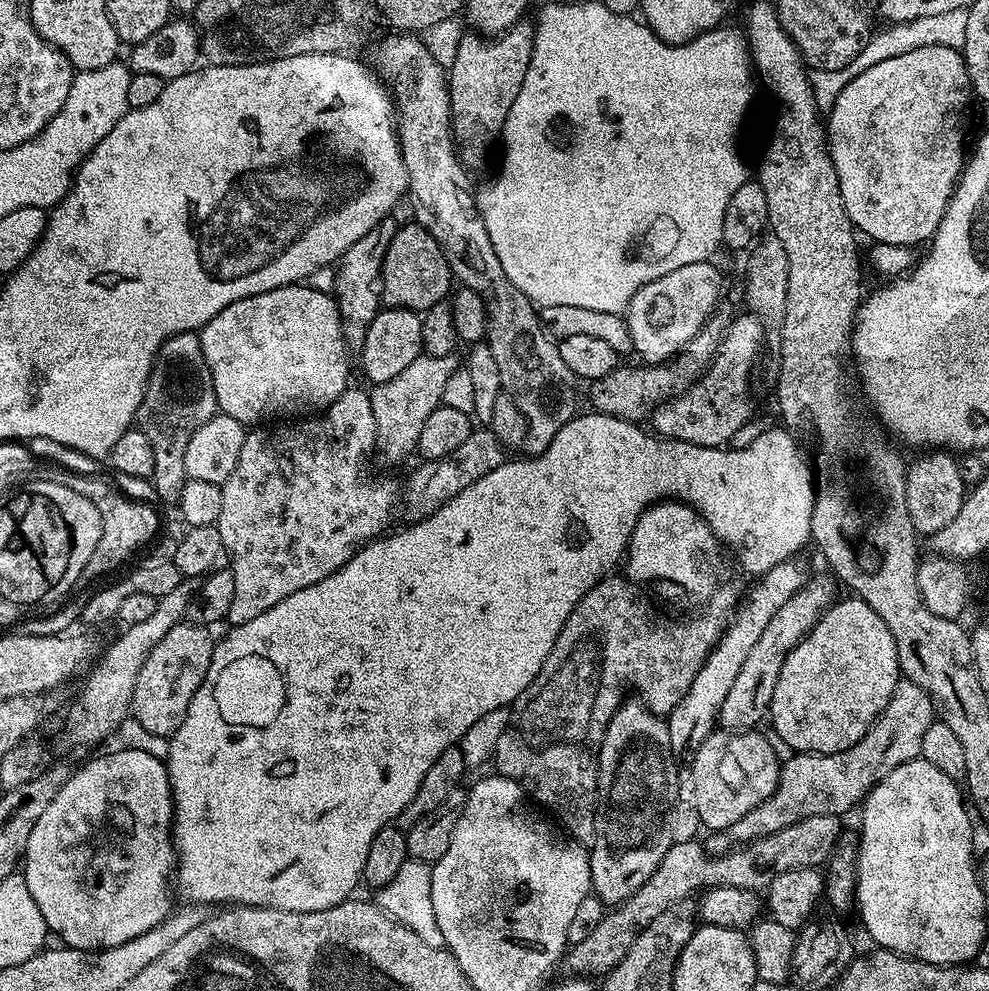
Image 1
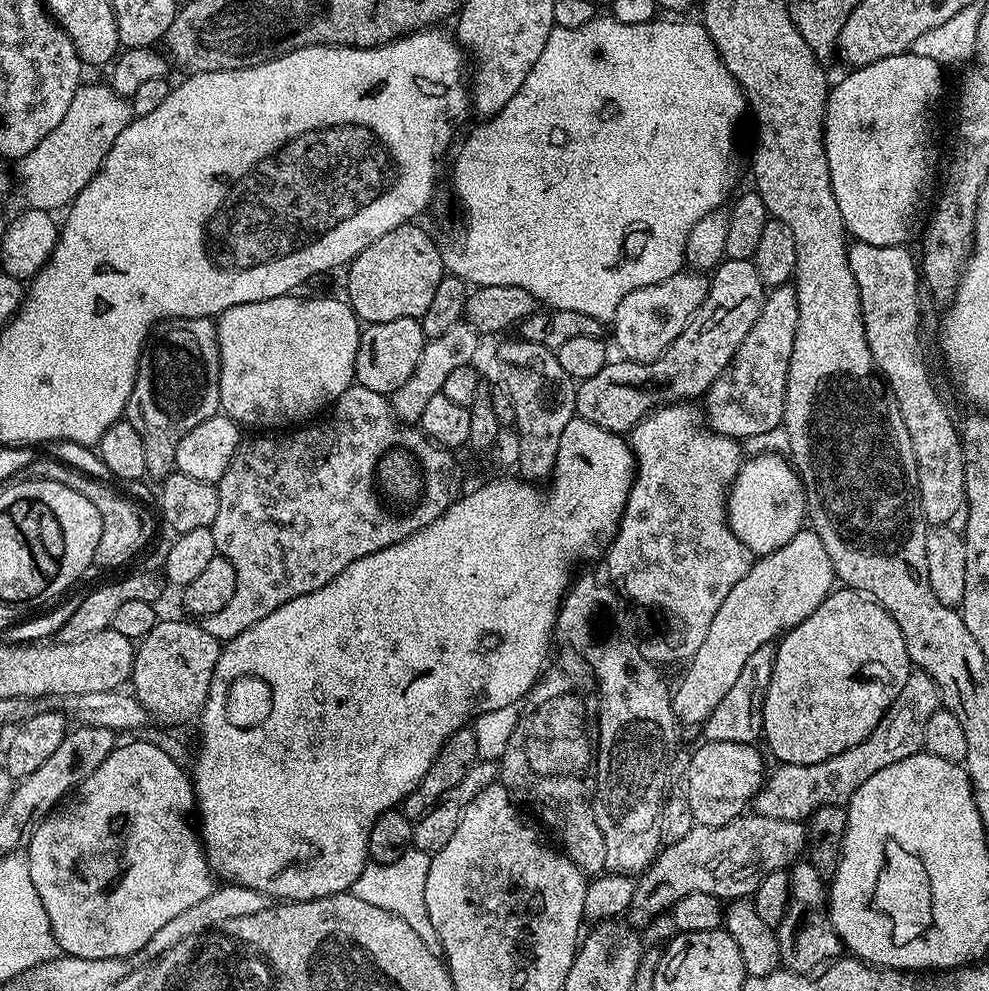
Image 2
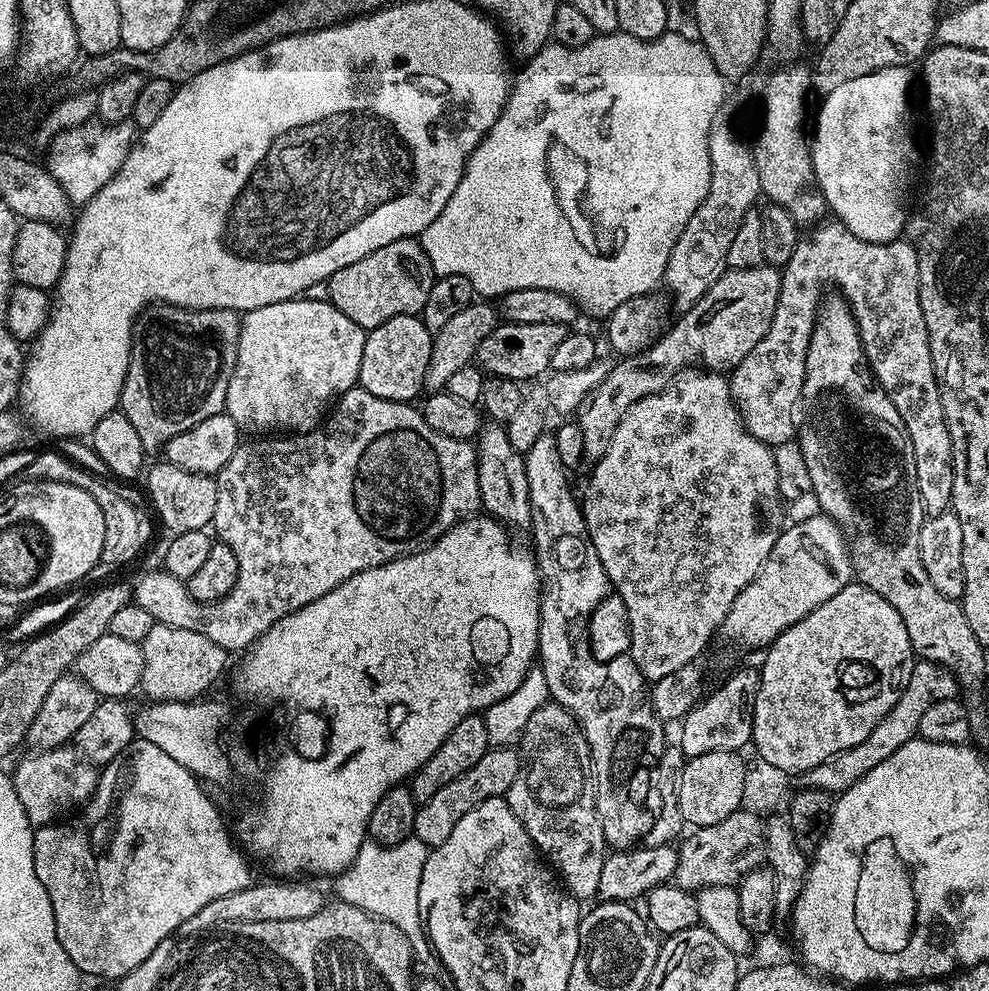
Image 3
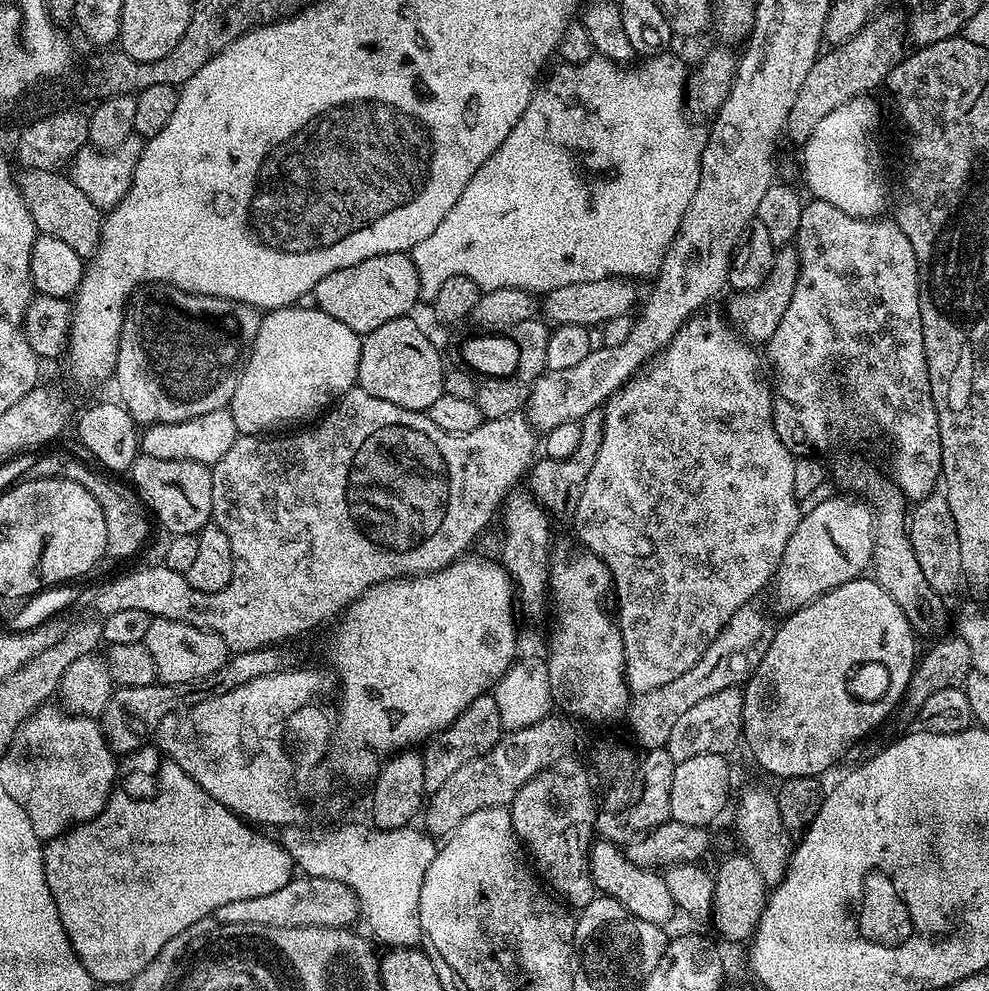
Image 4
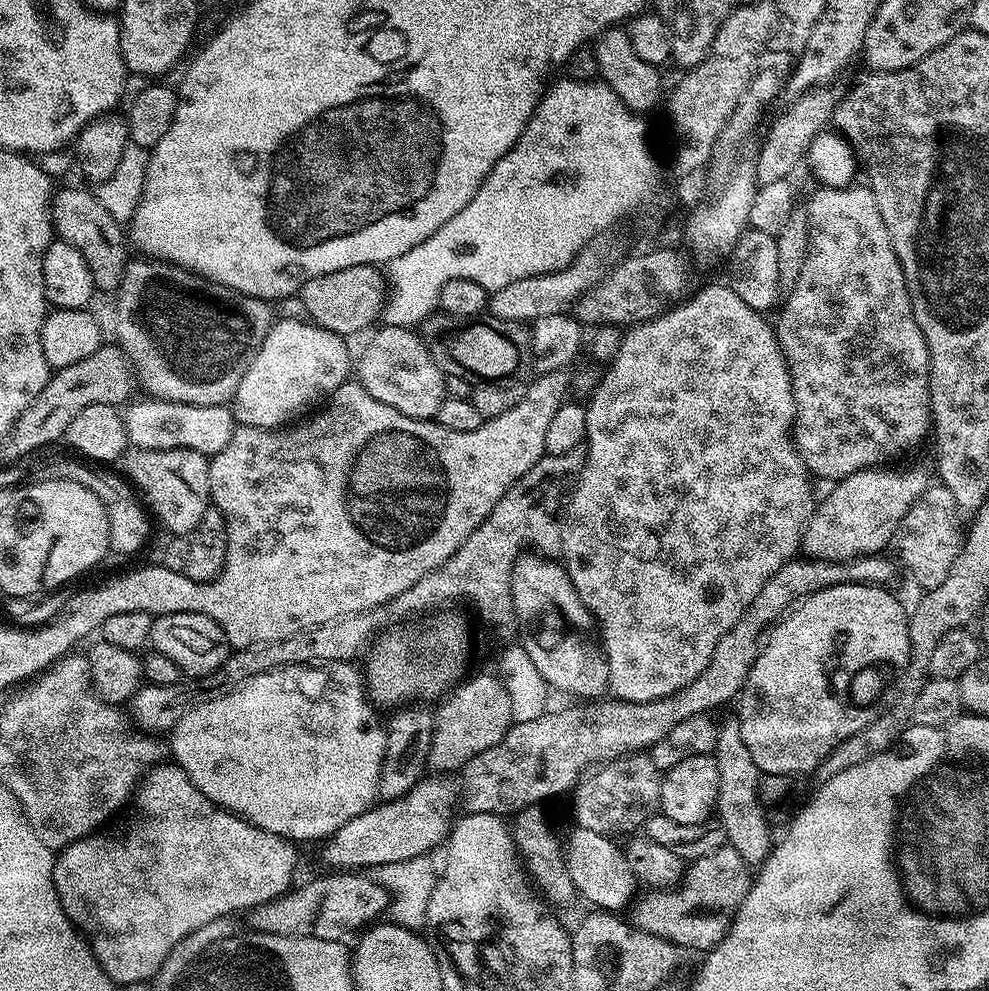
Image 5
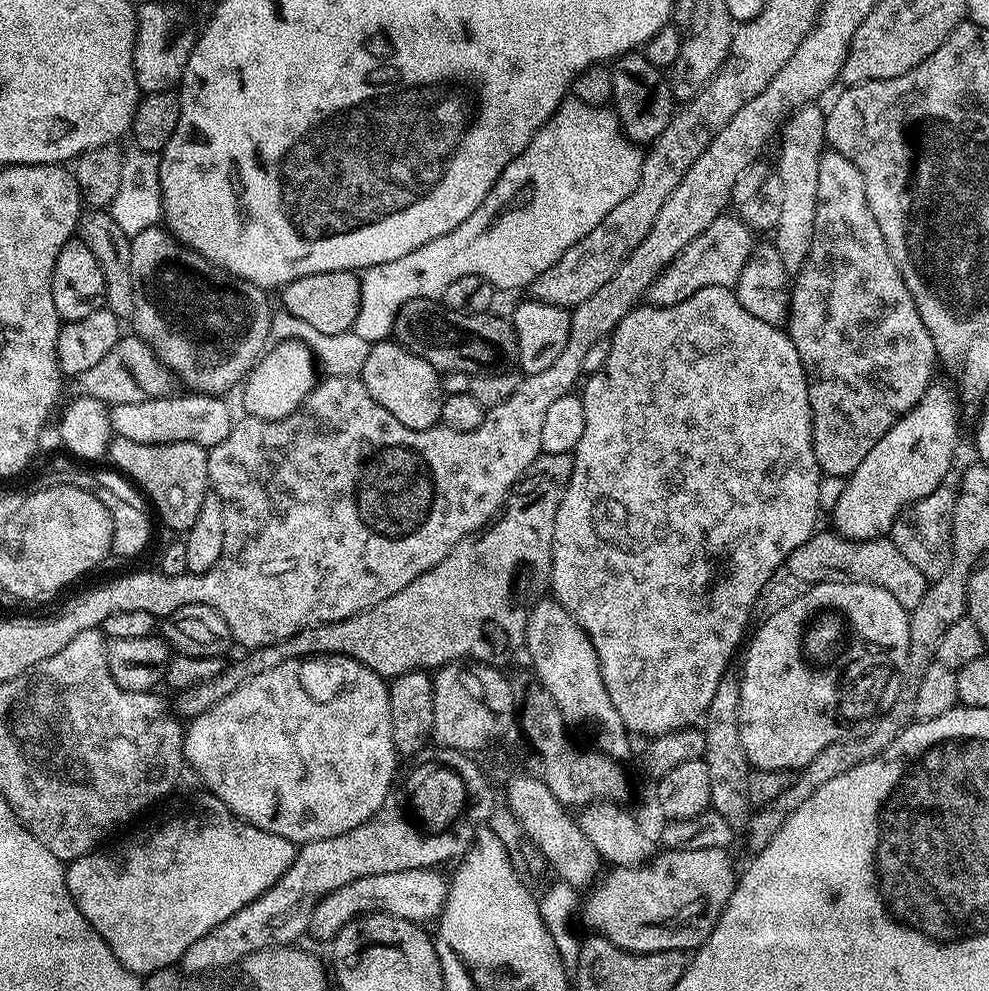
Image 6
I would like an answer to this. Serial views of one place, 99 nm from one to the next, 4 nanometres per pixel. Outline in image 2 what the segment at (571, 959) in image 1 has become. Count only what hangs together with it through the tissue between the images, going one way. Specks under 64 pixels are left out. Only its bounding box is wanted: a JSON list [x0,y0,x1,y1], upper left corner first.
[626,814,808,930]

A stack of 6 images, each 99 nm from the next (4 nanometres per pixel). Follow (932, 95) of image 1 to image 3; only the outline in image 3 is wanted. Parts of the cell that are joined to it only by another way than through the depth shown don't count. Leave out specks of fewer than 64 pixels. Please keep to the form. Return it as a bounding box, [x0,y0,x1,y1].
[811,64,916,244]

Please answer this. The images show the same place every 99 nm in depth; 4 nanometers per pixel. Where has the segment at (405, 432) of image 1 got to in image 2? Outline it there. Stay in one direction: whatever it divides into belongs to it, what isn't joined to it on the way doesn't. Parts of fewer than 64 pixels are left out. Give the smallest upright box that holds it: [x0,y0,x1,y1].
[390,322,481,425]

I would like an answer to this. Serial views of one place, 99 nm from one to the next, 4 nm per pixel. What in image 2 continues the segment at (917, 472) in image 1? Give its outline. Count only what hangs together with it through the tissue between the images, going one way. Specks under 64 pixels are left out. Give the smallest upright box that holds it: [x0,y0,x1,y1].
[848,242,965,526]

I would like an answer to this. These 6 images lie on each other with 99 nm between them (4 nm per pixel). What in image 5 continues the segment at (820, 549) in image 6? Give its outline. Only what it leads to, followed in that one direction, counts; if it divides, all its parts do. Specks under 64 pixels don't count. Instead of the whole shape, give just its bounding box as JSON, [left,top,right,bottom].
[462,554,898,818]

